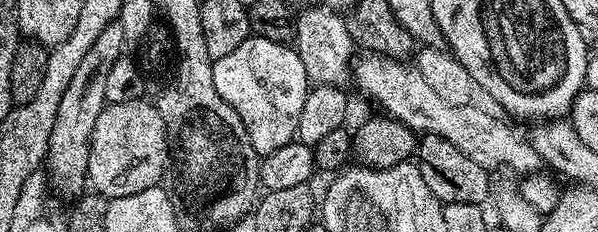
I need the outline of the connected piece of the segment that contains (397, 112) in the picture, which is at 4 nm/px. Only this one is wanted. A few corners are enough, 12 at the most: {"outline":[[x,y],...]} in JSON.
{"outline":[[364,54],[353,81],[390,118],[488,171],[544,161],[480,104],[448,105],[421,73]]}

